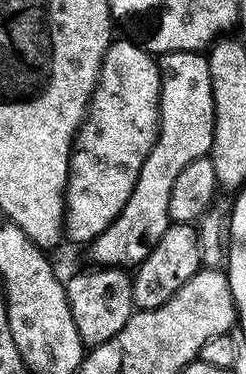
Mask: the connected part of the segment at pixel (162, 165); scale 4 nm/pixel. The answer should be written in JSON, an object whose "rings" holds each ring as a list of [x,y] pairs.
{"rings":[[[167,52],[160,57],[161,70],[161,119],[157,126],[157,140],[152,150],[147,154],[143,162],[143,170],[139,170],[139,178],[135,182],[135,190],[131,190],[131,198],[127,198],[127,206],[88,245],[89,256],[97,266],[107,268],[120,268],[124,270],[136,269],[155,250],[155,242],[167,234],[170,226],[169,211],[167,205],[171,202],[171,190],[175,187],[175,178],[195,158],[203,158],[213,151],[213,123],[217,117],[217,109],[213,103],[213,87],[211,86],[211,70],[209,69],[208,55],[200,52]]]}

